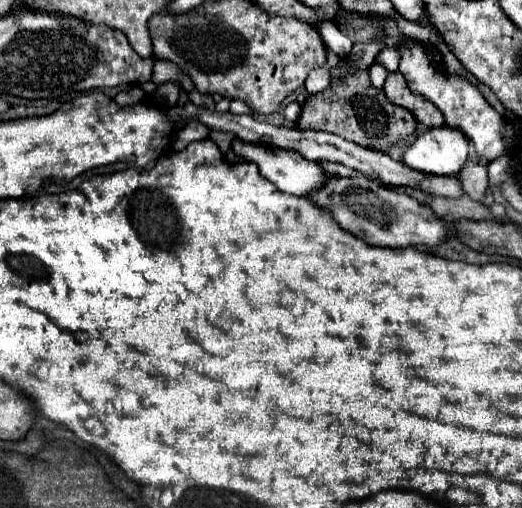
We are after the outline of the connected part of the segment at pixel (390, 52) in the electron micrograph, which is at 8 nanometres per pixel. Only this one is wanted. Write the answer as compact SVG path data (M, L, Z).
M395 46L384 48L375 58L375 63L383 63L389 71L397 71L399 53Z

